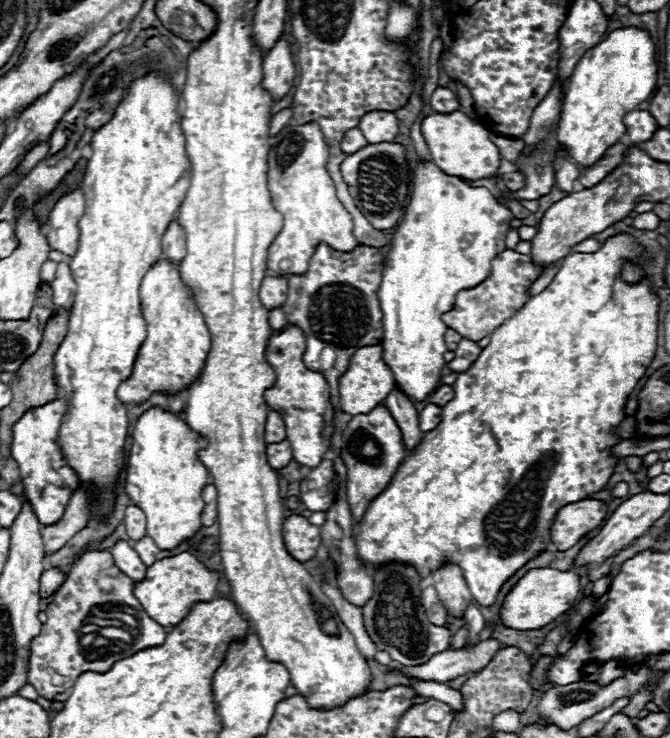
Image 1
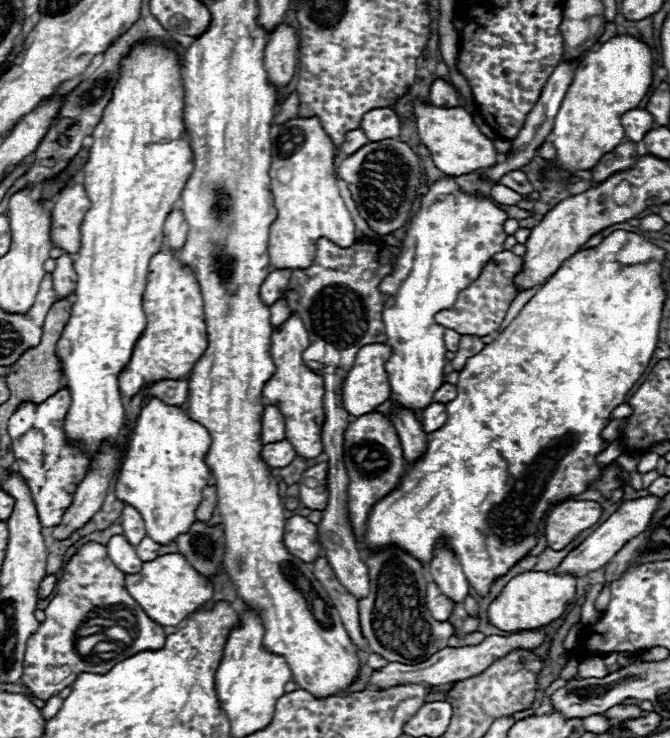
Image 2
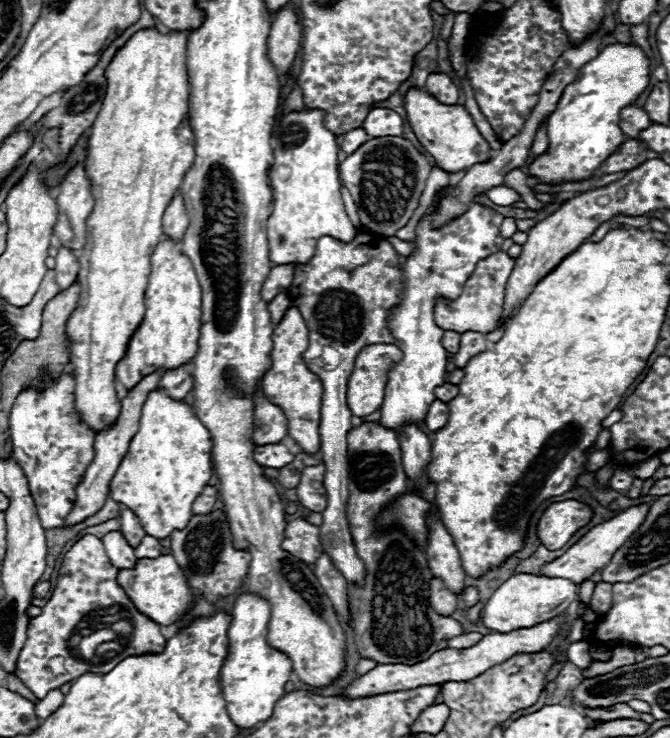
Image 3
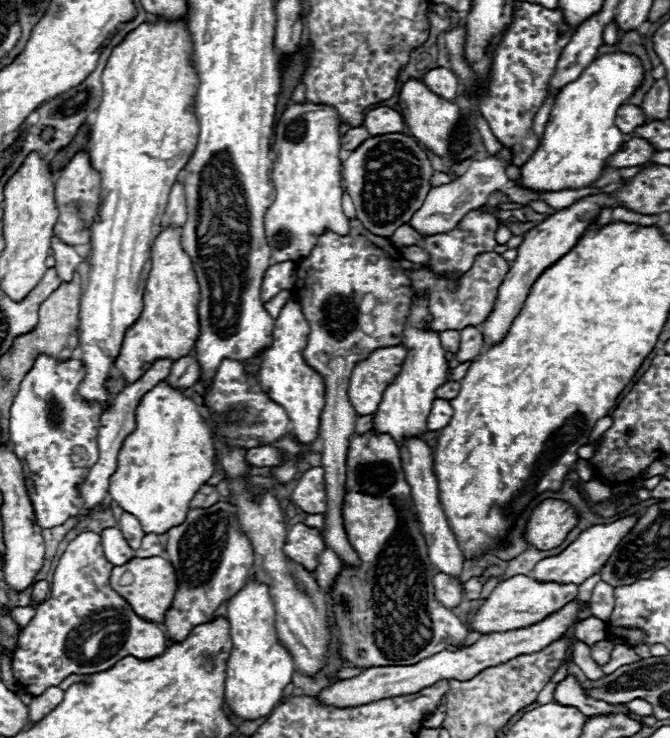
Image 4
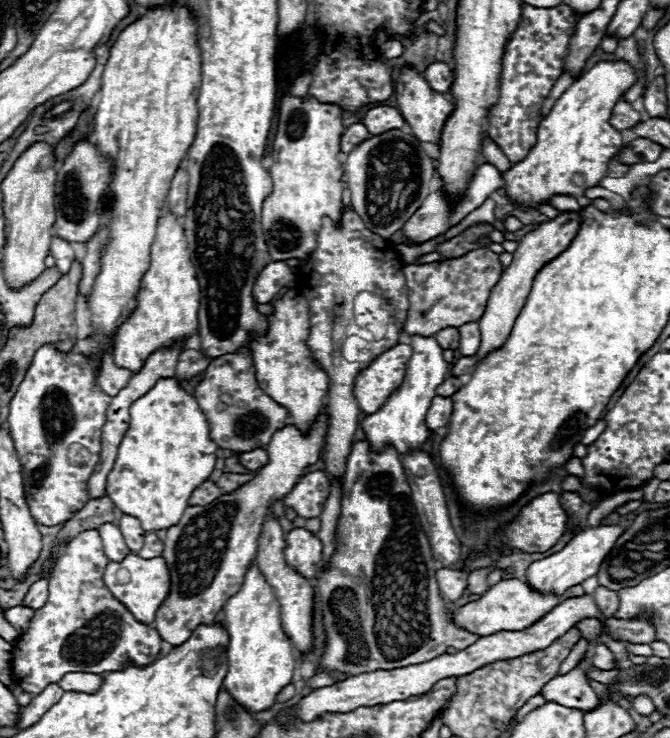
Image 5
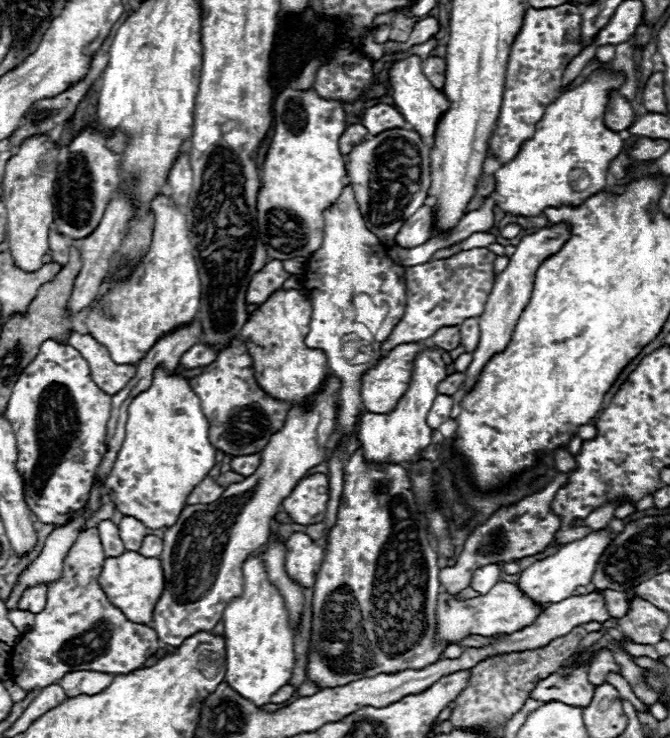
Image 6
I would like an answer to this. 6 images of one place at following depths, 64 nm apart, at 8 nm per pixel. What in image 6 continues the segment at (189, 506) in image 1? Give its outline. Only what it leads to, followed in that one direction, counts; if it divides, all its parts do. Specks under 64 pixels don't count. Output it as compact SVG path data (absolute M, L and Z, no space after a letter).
M162 366L154 370L152 386L140 392L128 408L128 422L126 422L126 438L122 448L116 456L116 462L104 482L106 494L116 504L116 508L124 516L132 516L140 520L146 528L158 530L164 526L172 526L182 508L186 506L188 494L196 488L196 484L212 470L214 466L214 446L208 440L208 420L202 414L200 398L190 388L190 382L180 374L168 374Z

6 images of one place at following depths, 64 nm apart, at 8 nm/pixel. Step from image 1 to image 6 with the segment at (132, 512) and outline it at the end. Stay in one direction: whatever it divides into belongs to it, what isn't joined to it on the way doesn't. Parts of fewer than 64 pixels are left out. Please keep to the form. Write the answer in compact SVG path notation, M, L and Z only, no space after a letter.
M124 516L118 524L118 530L120 530L120 538L124 542L124 548L130 552L138 552L142 546L142 540L150 532L140 520L136 520L132 516Z

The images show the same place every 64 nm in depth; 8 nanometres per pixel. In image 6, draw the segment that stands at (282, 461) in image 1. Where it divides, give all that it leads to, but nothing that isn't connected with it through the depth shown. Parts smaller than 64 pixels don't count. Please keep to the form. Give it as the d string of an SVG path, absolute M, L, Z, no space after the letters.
M250 454L250 456L238 456L238 458L232 458L230 462L230 470L240 474L240 476L250 476L260 464L260 454Z

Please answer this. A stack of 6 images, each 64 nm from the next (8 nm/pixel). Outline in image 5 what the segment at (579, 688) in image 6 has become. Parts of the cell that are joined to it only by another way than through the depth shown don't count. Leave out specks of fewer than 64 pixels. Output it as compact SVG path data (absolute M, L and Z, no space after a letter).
M594 648L586 652L586 658L578 662L574 670L570 670L564 676L554 676L550 682L546 682L540 690L544 700L558 702L568 708L580 708L584 712L598 706L598 698L594 688L588 684L588 670L592 668Z

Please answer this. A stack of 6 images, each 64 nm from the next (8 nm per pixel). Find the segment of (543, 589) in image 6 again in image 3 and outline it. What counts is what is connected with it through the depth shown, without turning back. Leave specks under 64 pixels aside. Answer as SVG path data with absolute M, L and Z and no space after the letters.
M648 504L632 506L632 508L624 510L624 512L620 512L616 518L612 518L612 520L608 520L608 522L604 522L604 524L594 526L594 528L588 530L572 548L568 548L560 558L544 564L542 570L540 570L540 574L548 576L548 578L568 578L568 580L572 580L572 582L576 582L576 584L584 582L584 580L590 578L594 572L602 570L602 568L610 562L610 558L614 556L614 552L638 530L638 526L644 522L644 518L646 518L646 514L648 514L648 508L650 508Z

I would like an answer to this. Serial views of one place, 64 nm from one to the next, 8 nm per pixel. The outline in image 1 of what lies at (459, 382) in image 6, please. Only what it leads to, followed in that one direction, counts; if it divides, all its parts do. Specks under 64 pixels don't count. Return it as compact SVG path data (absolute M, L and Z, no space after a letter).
M442 384L430 398L428 398L428 402L432 402L432 404L438 404L438 406L444 406L446 402L450 402L454 398L454 388L452 386L448 386L448 384Z

